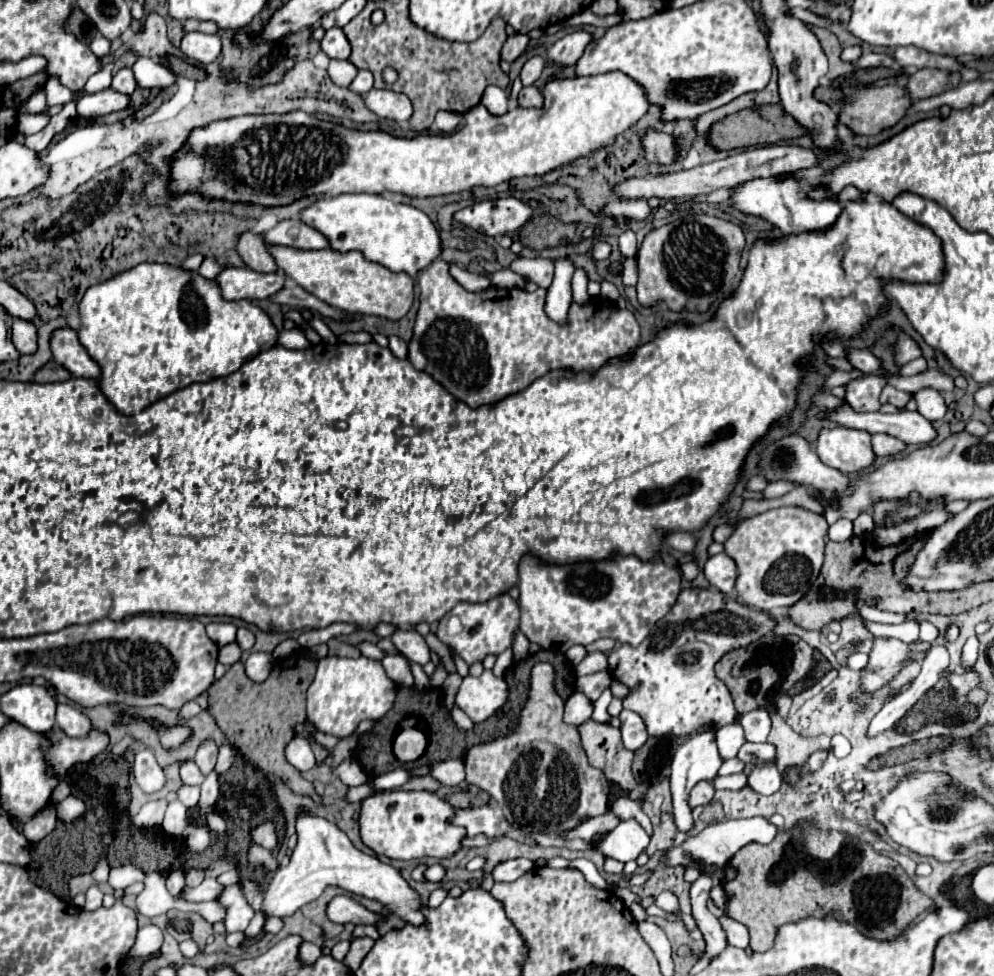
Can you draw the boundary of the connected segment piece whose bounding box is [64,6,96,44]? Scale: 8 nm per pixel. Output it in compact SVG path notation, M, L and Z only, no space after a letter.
M78 6L72 8L72 14L66 20L64 28L66 28L66 32L74 34L84 44L90 44L90 40L94 38L94 32L96 32L92 22L86 18L86 14L82 14L82 10L78 10Z

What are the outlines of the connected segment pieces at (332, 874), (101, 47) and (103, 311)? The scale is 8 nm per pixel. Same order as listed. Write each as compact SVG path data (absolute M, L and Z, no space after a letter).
M300 808L298 818L296 818L296 834L298 834L298 844L292 850L288 866L280 868L264 894L264 906L262 912L266 916L280 916L286 918L300 910L304 904L316 900L326 886L334 884L340 886L348 892L378 900L386 904L396 916L400 916L404 922L410 922L414 926L424 922L424 916L420 912L422 902L418 900L416 890L412 890L406 880L400 876L396 868L390 864L380 862L376 856L368 856L360 850L354 848L350 838L332 822L326 818L318 818L310 814L308 810Z
M98 34L98 36L92 40L90 50L92 50L98 58L104 58L104 56L108 56L108 52L110 52L110 42L108 42L104 36Z
M138 264L134 266L132 270L128 272L122 272L102 284L96 284L96 286L90 286L84 294L84 298L80 300L80 320L82 320L82 330L78 330L78 338L82 342L82 346L88 350L88 354L100 364L102 368L102 376L100 376L100 388L102 392L106 394L106 398L116 406L118 412L122 414L136 414L136 412L142 412L146 406L150 406L152 402L172 394L174 390L180 390L180 388L186 388L194 382L208 382L208 380L214 380L214 378L220 378L220 376L228 376L232 372L236 372L244 362L248 362L250 358L258 356L260 352L266 352L268 348L276 346L278 344L278 328L274 326L274 322L270 320L270 316L254 306L250 300L238 300L238 302L228 302L222 298L216 282L212 280L206 280L202 278L198 272L184 272L180 270L178 266L168 266L168 264Z

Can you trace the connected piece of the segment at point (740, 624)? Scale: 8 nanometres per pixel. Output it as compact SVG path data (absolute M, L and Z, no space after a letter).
M686 588L666 618L658 620L640 646L622 644L608 656L610 674L630 688L624 708L640 714L650 736L686 736L702 726L726 726L736 718L732 696L718 684L714 666L722 654L750 646L774 632L776 620L718 590Z

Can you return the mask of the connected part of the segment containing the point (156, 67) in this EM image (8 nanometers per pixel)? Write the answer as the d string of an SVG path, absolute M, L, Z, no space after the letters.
M145 56L137 58L132 70L140 88L168 88L176 84L178 78L166 64Z

